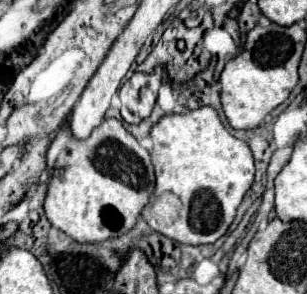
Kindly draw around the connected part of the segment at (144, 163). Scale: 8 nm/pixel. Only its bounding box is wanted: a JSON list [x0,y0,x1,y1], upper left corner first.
[44,119,154,243]

